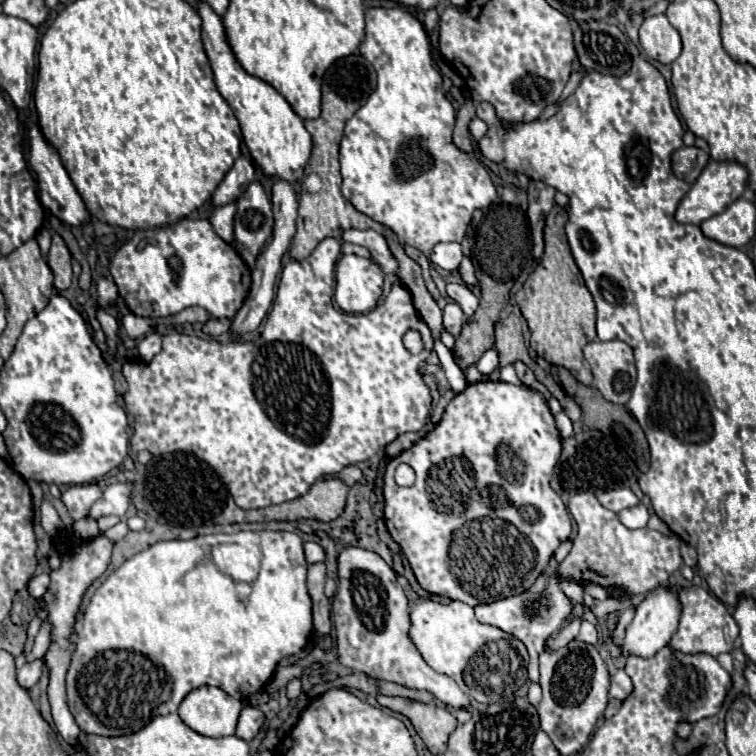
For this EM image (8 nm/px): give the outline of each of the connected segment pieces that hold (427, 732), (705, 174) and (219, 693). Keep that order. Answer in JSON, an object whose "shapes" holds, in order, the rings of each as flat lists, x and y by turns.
{"shapes":[[[382,694,378,696,378,704,406,716,432,754,446,752,448,736,456,728,456,718,444,706,422,704,406,698,390,698]],[[710,160,706,164,706,168,702,170,702,174,698,176,698,180,692,184,690,192,680,200,674,218,680,224,700,224,706,218,712,218,712,216,724,212,726,206,730,206,734,200,738,200,742,196,742,192,746,190,746,182,748,182,748,172,742,164]],[[200,686,182,700,178,714,182,722,198,734,220,738,234,734,240,710,242,702,224,690,214,686]]]}

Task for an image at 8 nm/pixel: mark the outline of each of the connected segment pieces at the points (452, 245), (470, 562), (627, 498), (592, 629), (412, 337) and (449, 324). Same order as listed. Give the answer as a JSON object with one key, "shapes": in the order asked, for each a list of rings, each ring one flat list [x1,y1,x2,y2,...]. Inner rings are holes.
{"shapes":[[[446,242,446,244,436,244,430,252,430,262,434,266,440,266,444,270,458,270,462,262,462,248,458,242]],[[482,380,476,384,468,384,464,392,456,394,454,400,446,406,446,412,442,416,442,420,436,424,436,428,432,432,428,432,424,438,420,438,412,448,408,448,408,450,400,452,396,458,392,458,388,462,386,474,384,474,384,500,386,500,384,502,384,520,386,520,386,526,392,534,392,538,400,544,402,554,410,562,420,586,430,594,460,600,460,602,466,602,468,606,490,604,500,598,508,598,508,596,526,592,534,584,534,580,542,574,542,570,546,568,554,550,564,540,568,540,568,536,572,532,572,518,568,514,568,508,564,506,560,496,548,484,558,458,560,458,560,434,556,430,552,412,546,406,546,400,536,390,530,390,530,388,526,390,526,388,520,388,514,384,506,384,506,382,484,382],[400,462,406,462,416,470,416,482,410,488,400,488,394,482,394,470]],[[616,488,616,490,602,490,597,494,598,500,602,506,606,506,608,510,620,512,632,506,638,506,640,500,634,496,634,492,630,488]],[[582,620,582,626,580,626,580,634,578,638,582,642,588,642,588,644,596,644,598,642,598,628,586,620]],[[418,330,406,332,406,336,402,338,402,342,404,342,404,346,406,346,406,350,408,350,410,354,418,354,418,352,422,350,422,336,420,336]],[[448,302,446,308,444,308,444,328,458,336,460,330,462,330,462,324,464,324,464,312,462,308,456,304,456,302]]]}

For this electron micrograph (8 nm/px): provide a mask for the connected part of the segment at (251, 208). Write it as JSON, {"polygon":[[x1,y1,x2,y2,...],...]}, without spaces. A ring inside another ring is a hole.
{"polygon":[[252,182,238,198,238,212,234,218,236,246,248,268,254,268,256,256,272,236,272,230,274,214,270,198,260,182]]}

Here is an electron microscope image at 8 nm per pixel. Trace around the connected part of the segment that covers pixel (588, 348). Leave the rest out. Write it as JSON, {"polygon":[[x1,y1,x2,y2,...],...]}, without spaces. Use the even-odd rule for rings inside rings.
{"polygon":[[592,340,584,346,584,358,592,368,594,386,600,394,616,404,626,404,636,384,634,354,622,340]]}

